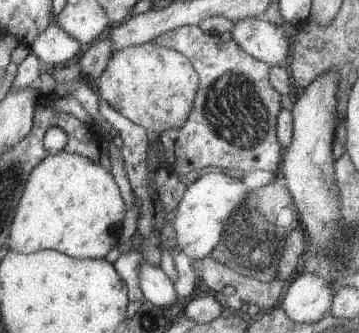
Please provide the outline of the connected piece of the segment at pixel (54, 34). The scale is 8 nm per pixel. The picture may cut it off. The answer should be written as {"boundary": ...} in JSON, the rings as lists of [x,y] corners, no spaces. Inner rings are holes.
{"boundary":[[[53,22],[30,45],[31,53],[38,57],[42,65],[61,66],[75,58],[81,44]]]}

